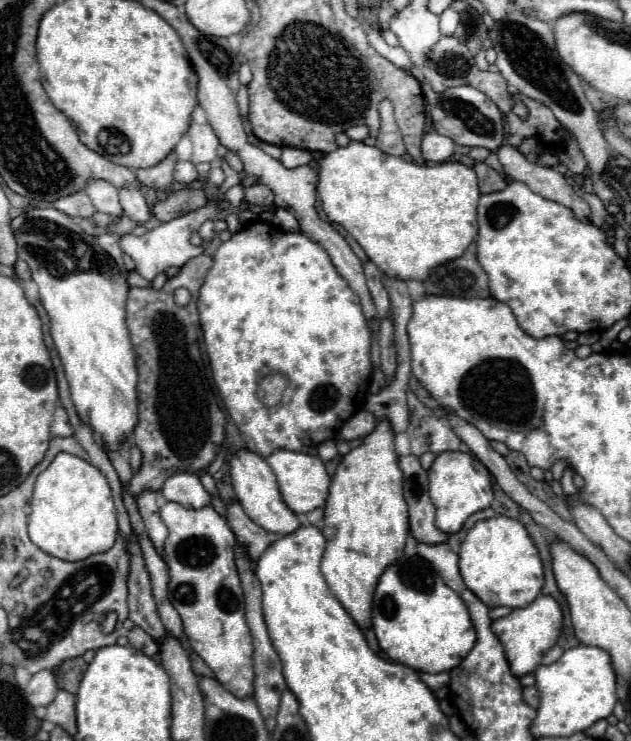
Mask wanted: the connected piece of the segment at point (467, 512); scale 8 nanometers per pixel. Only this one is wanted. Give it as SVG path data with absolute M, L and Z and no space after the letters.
M443 452L435 458L433 466L429 468L429 494L437 514L435 518L437 528L441 528L445 534L457 534L471 514L491 506L493 502L491 474L473 454Z

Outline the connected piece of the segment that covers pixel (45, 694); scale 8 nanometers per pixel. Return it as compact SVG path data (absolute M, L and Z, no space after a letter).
M41 670L37 674L33 674L33 678L29 680L27 688L25 688L25 700L29 702L29 706L37 708L37 706L49 706L57 694L57 682L51 670Z

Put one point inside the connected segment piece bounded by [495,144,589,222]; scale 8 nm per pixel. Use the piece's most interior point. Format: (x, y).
(550, 183)

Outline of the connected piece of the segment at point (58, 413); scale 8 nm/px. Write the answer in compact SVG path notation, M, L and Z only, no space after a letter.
M57 408L53 414L53 422L51 422L51 436L73 436L73 430L69 426L69 418L65 408Z

